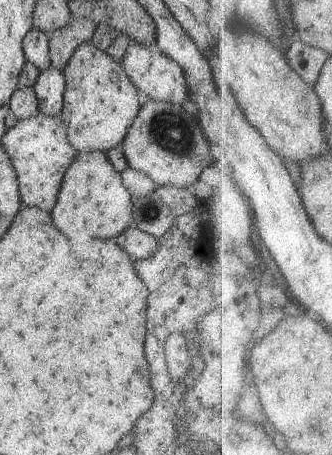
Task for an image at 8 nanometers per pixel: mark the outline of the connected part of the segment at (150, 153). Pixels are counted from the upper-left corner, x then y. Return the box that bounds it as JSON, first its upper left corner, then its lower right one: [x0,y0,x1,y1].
[121,100,216,188]

